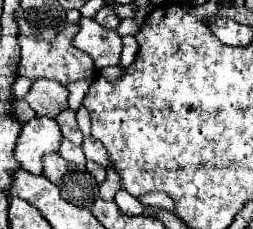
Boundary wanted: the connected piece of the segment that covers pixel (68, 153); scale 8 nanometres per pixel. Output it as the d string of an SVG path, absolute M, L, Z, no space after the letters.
M62 141L62 145L60 145L60 151L58 151L66 161L72 161L72 163L78 163L78 165L84 165L86 163L86 157L84 157L84 151L82 151L82 147L76 147L76 145L72 145L70 141Z

